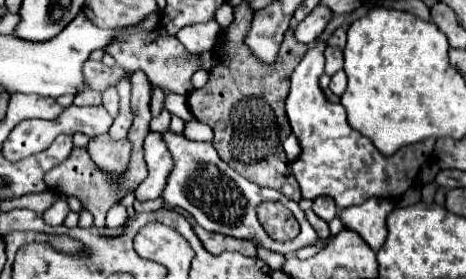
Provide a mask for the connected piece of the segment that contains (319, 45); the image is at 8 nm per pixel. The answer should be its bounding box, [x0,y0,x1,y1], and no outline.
[285,40,435,210]

